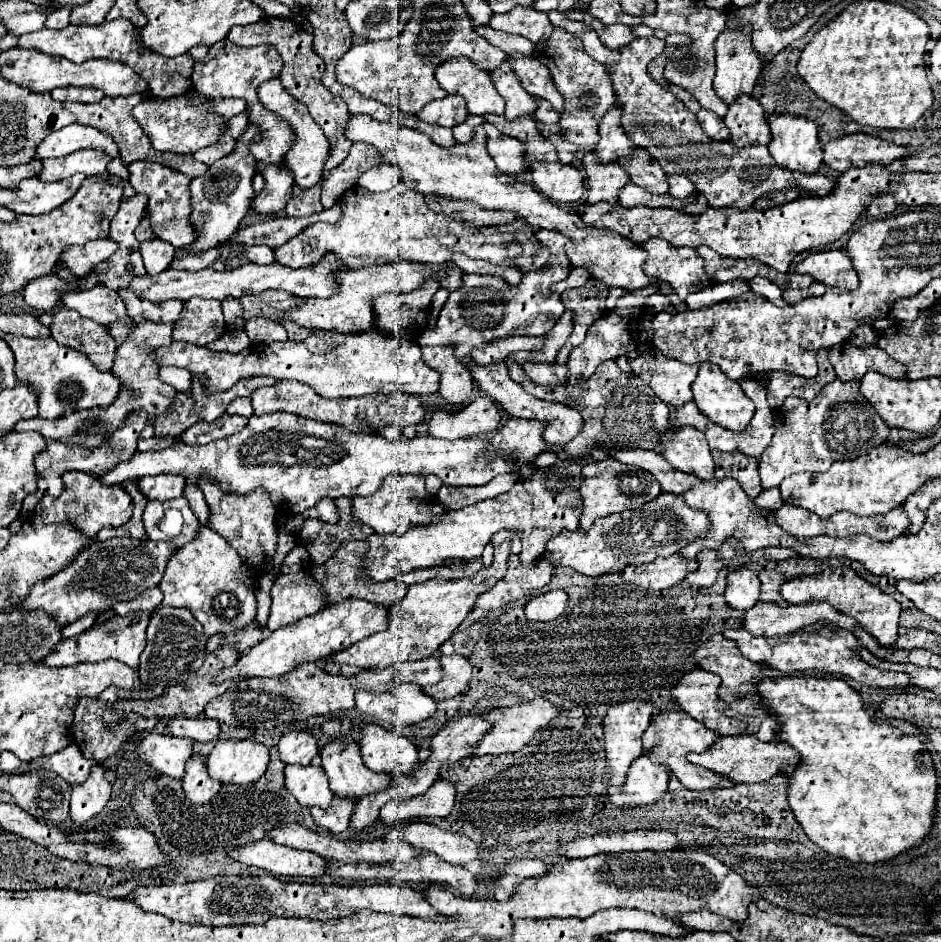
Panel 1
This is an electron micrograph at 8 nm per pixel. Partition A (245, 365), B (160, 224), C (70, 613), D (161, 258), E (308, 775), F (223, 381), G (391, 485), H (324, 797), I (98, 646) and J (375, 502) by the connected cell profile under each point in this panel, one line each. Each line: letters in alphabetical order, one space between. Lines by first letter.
A F
B
C
D
E H
G J
I

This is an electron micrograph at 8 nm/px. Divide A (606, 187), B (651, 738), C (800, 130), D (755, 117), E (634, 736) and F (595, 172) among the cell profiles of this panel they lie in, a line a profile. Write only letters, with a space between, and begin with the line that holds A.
A F
B
C
D
E

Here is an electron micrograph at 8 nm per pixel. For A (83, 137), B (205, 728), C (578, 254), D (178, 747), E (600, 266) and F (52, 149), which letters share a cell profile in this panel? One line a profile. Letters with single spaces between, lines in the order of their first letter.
A F
B
C E
D

